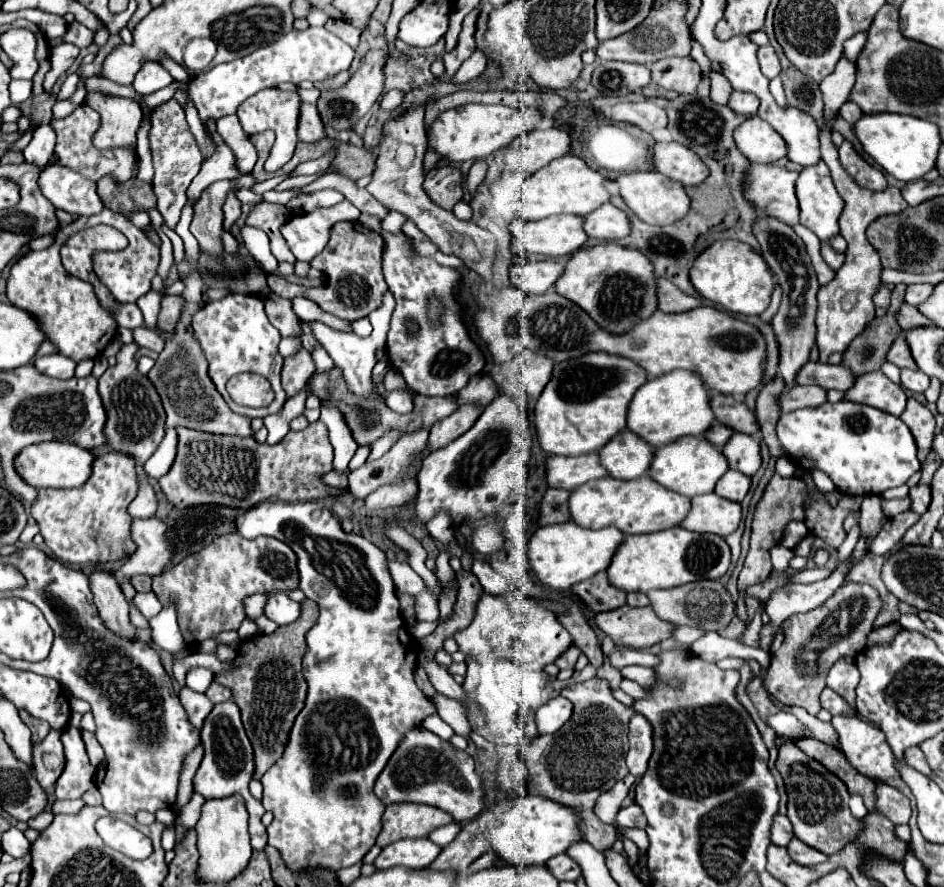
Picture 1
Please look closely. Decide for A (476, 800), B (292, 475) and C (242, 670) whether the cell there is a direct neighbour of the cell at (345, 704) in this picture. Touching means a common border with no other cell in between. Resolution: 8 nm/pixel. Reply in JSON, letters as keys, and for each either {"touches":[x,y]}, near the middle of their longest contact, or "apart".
{"A":{"touches":[386,765]},"B":{"touches":[280,500]},"C":{"touches":[304,678]}}

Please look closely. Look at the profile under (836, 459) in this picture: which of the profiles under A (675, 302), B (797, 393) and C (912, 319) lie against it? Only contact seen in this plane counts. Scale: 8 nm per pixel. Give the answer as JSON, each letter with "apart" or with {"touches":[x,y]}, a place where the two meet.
{"A":"apart","B":{"touches":[803,408]},"C":"apart"}

